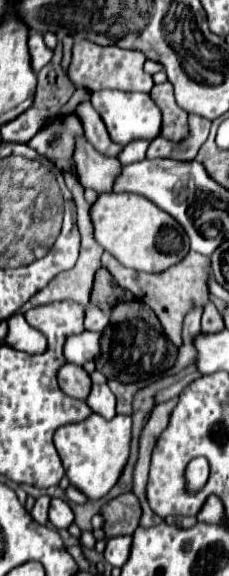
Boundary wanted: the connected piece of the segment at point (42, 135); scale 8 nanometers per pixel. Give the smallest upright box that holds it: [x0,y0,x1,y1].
[29,114,83,170]

